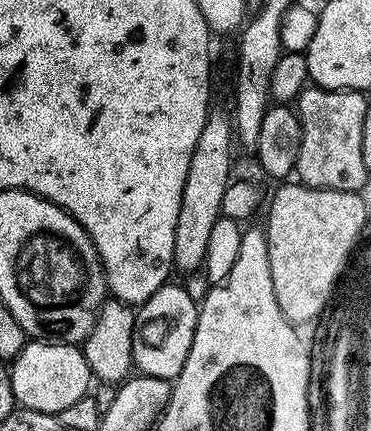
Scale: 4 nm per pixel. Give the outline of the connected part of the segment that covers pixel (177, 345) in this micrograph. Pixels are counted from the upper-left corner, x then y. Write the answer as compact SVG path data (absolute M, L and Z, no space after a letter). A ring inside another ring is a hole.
M167 282L141 303L135 313L135 328L132 329L133 367L141 374L171 381L177 379L182 365L189 355L197 330L199 305L190 296L187 287Z

